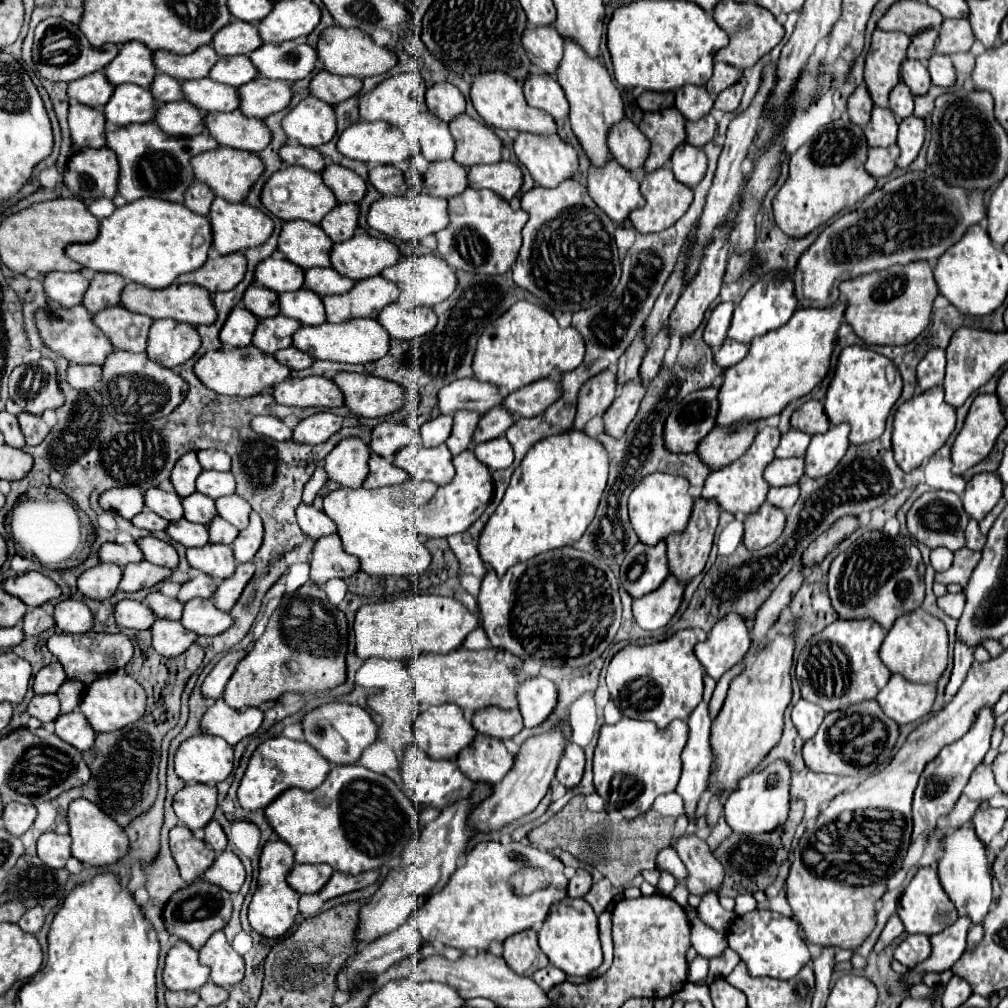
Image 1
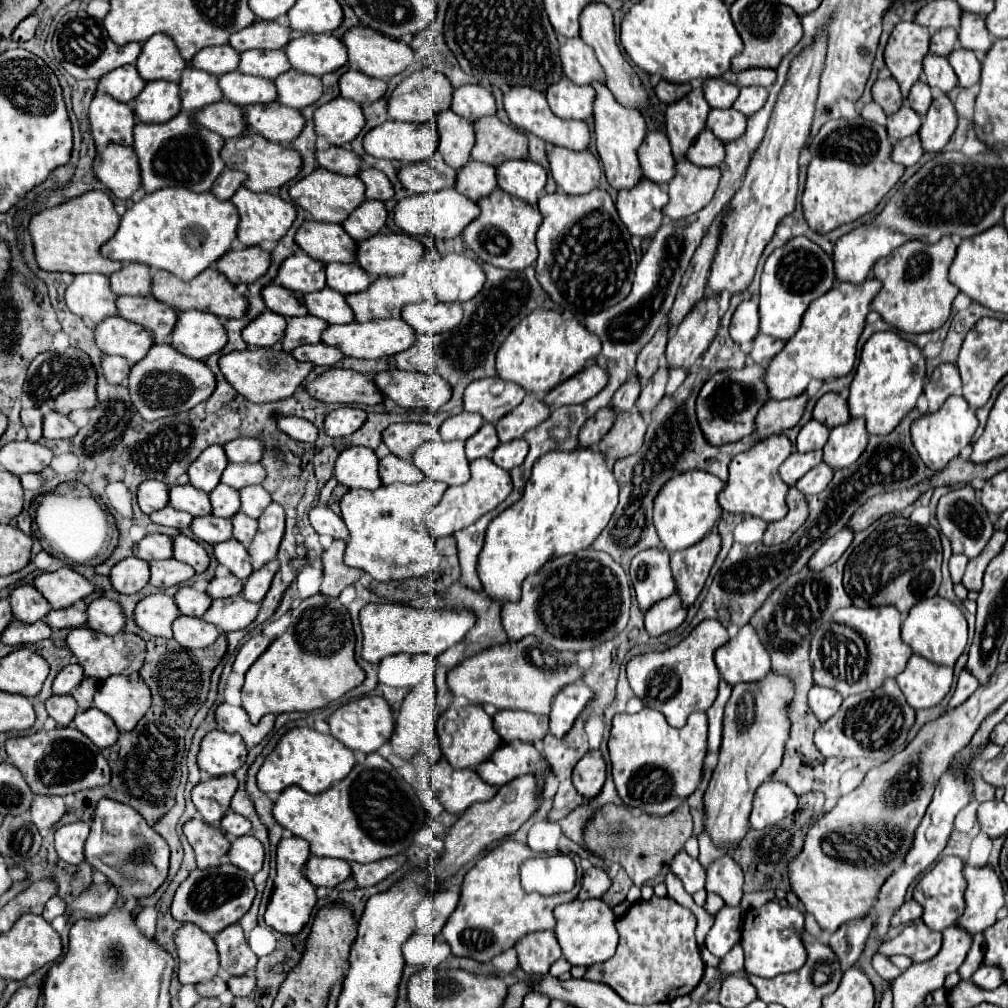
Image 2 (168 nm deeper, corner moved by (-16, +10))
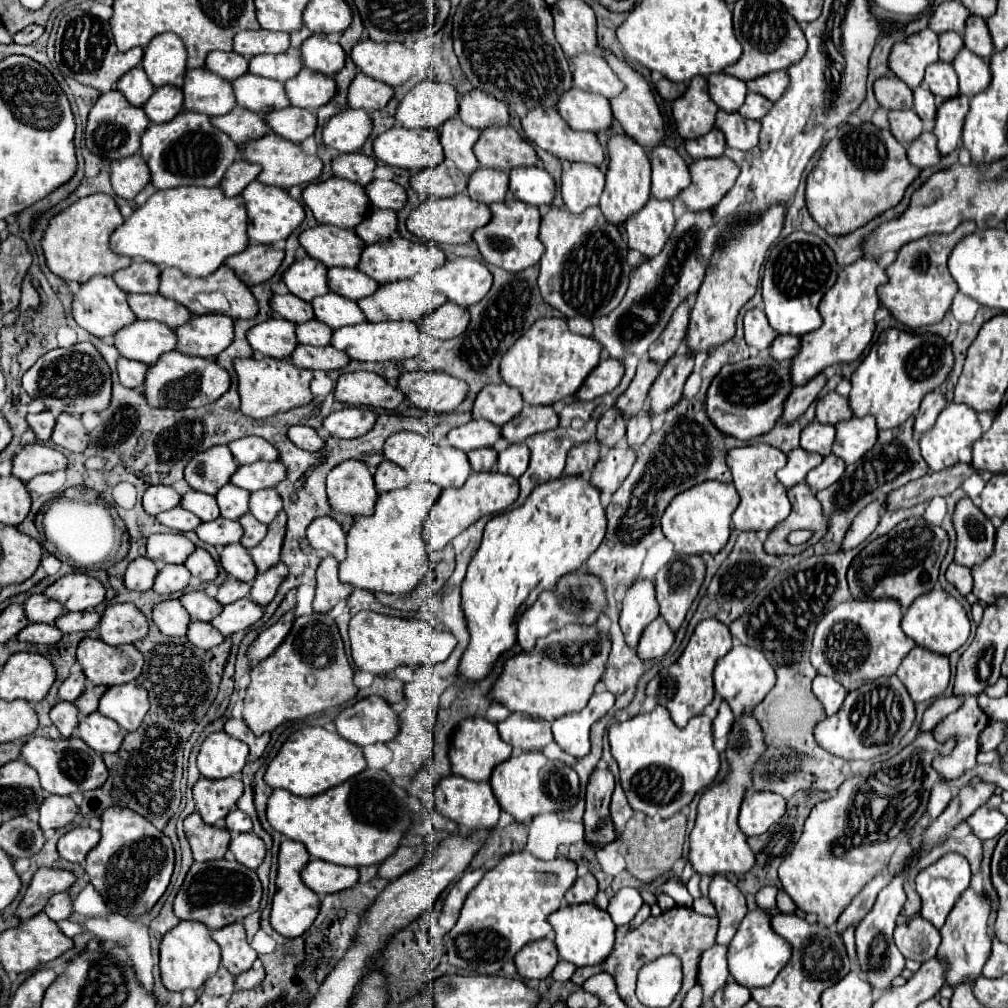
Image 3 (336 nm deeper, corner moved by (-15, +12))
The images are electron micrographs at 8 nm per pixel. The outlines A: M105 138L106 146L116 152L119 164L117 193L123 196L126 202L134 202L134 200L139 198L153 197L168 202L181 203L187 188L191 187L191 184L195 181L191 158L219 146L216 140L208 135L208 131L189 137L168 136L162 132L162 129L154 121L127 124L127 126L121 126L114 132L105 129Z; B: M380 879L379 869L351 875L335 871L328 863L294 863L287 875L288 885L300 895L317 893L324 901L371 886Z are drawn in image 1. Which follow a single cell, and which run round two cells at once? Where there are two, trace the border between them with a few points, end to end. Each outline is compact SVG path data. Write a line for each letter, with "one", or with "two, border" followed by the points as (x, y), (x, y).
A: one
B: two, border (334, 870), (330, 878), (316, 892)

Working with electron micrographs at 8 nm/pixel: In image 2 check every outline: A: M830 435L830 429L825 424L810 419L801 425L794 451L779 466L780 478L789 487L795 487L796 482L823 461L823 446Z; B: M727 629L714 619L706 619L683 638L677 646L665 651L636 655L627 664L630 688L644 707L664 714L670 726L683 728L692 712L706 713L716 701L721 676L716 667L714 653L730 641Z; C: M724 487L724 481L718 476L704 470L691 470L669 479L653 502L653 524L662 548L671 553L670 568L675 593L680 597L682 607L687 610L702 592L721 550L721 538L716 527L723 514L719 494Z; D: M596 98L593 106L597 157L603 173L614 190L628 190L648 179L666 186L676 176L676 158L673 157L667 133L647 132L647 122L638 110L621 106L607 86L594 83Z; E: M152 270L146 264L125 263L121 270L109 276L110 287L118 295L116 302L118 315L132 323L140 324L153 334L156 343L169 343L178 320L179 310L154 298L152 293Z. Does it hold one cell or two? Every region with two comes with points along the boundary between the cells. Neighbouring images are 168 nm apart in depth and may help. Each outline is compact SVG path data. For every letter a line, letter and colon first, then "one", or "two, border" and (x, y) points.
A: two, border (822, 449), (805, 452), (794, 450)
B: one
C: two, border (715, 528), (693, 545), (671, 553)
D: two, border (647, 132), (637, 150), (637, 157), (645, 178)
E: two, border (150, 295), (124, 294), (118, 297)

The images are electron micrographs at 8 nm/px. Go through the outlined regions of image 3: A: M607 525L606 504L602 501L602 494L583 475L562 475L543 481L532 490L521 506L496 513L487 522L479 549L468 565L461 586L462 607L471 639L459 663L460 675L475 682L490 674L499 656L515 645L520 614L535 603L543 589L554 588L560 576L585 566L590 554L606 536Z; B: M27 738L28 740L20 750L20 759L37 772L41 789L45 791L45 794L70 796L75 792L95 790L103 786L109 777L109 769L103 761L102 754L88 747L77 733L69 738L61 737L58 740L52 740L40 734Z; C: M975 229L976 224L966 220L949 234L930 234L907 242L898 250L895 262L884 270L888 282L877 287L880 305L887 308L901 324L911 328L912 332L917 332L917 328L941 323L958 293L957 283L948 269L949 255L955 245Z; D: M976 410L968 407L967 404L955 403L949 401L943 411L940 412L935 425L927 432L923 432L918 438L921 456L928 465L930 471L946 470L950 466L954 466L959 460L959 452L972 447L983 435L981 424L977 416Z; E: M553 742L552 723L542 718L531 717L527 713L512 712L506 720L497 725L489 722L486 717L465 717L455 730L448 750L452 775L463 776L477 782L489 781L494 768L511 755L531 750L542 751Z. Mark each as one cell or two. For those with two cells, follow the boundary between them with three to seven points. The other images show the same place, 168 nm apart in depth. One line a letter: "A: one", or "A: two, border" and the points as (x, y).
A: one
B: one
C: one
D: one
E: two, border (497, 725), (498, 733), (511, 747), (513, 753)

